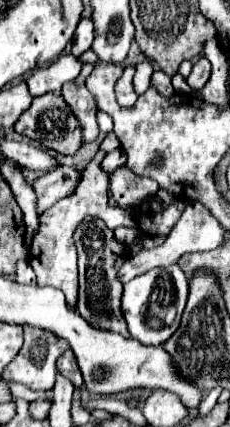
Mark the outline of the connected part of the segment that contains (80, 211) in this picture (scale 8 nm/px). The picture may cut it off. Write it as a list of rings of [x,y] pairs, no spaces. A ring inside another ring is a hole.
[[[97,151],[91,163],[81,171],[81,181],[73,195],[57,201],[55,205],[47,209],[39,217],[39,231],[33,237],[31,251],[29,251],[29,265],[33,267],[37,275],[37,285],[51,285],[65,293],[67,305],[75,309],[77,303],[77,251],[73,243],[73,231],[75,223],[83,219],[85,215],[101,218],[109,229],[113,230],[120,226],[136,227],[137,221],[133,214],[119,206],[109,206],[109,185],[111,185],[111,173],[103,171],[101,161],[105,159],[103,151]]]

